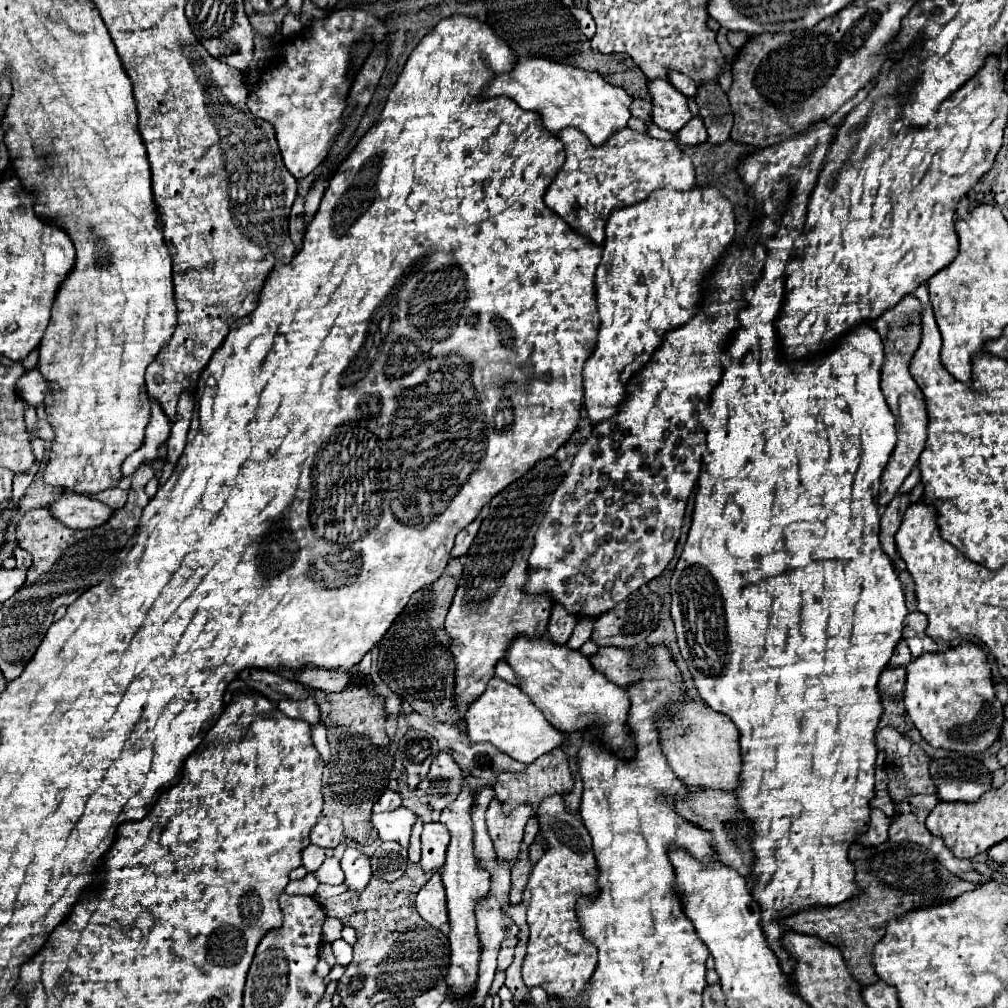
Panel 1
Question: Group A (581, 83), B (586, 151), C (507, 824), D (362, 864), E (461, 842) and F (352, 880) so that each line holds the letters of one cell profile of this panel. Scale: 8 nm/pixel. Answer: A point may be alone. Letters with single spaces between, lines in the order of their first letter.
A
B
C
D F
E

